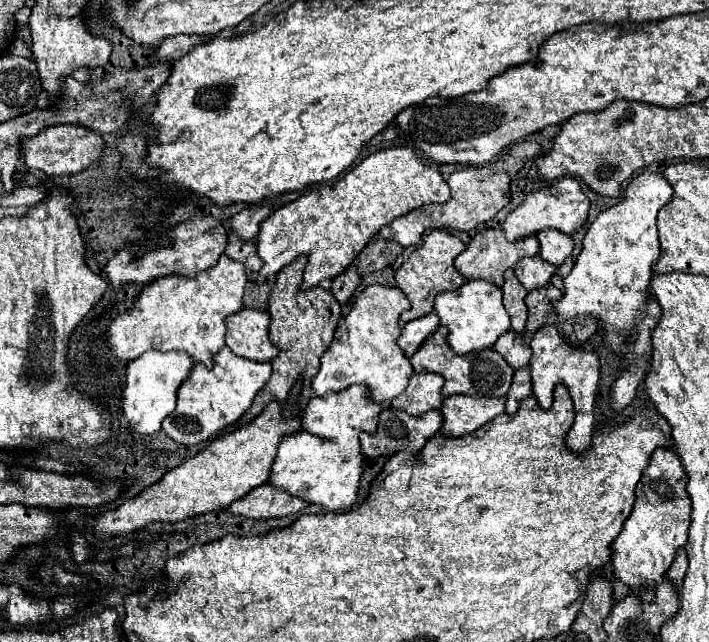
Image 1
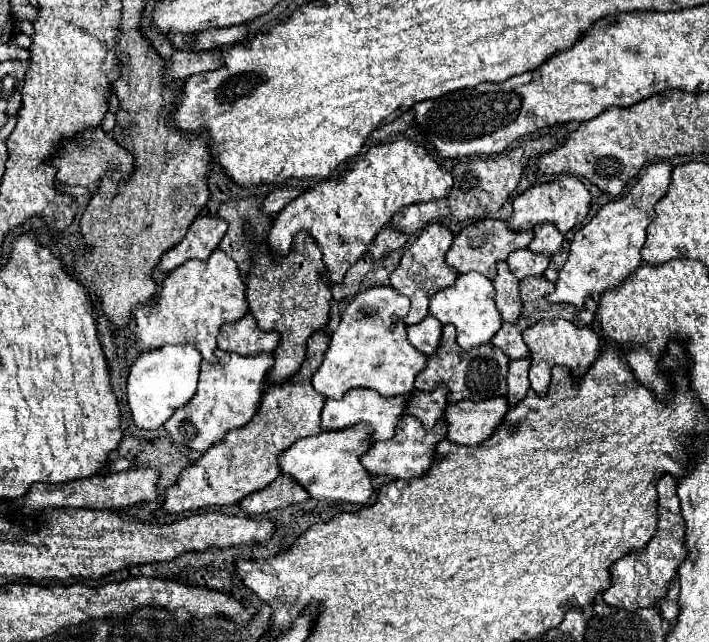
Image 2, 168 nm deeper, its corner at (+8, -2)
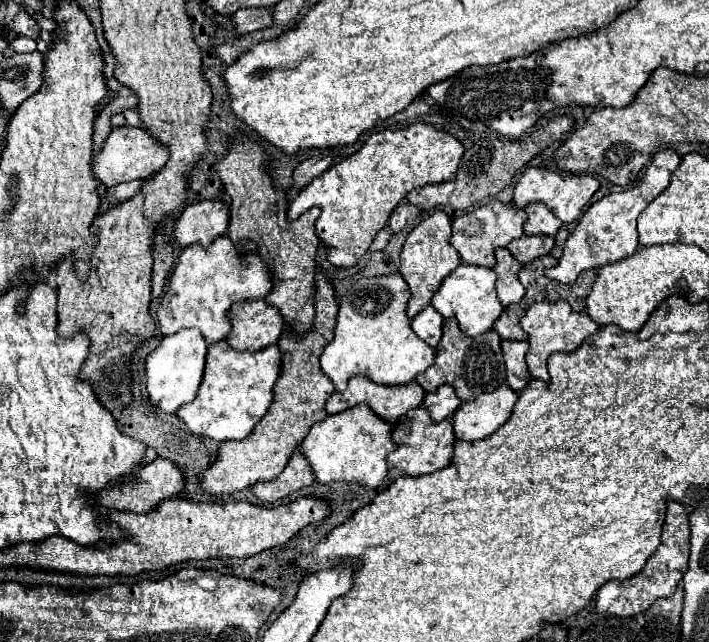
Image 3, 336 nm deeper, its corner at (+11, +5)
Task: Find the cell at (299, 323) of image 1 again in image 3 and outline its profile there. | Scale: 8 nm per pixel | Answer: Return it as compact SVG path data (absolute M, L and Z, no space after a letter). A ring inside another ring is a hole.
M242 139L234 141L230 153L216 163L216 171L224 181L226 193L230 195L228 237L232 243L256 243L256 253L268 265L272 275L272 291L264 297L264 301L282 313L290 331L296 331L296 335L306 335L314 321L314 279L318 271L316 251L320 245L314 231L314 221L318 219L320 209L308 209L294 221L286 219L286 195L266 177L266 157L260 145Z

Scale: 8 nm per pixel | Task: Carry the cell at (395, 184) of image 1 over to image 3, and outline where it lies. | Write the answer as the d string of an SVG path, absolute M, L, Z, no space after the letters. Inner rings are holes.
M416 123L398 131L374 133L354 155L332 165L322 175L318 175L310 185L304 187L296 195L296 199L288 205L288 219L296 219L298 213L304 213L312 205L318 205L322 213L316 219L316 235L328 247L328 261L334 267L352 267L366 253L374 235L386 225L390 213L406 197L406 193L424 185L452 181L456 175L458 163L462 159L462 153L464 153L464 147L452 135L424 123Z

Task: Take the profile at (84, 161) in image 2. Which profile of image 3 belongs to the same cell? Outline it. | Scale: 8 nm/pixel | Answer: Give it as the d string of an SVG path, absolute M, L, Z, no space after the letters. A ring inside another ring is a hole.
M122 125L122 127L112 127L110 135L106 137L100 153L94 157L92 167L94 175L104 183L106 187L114 187L118 183L134 181L134 179L146 179L154 171L160 169L168 161L168 149L154 141L144 129Z

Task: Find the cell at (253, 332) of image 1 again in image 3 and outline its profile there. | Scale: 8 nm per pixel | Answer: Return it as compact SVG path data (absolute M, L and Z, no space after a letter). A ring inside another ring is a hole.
M264 299L236 303L228 311L232 331L226 341L236 351L258 351L278 343L284 331L284 319L278 309L266 305Z

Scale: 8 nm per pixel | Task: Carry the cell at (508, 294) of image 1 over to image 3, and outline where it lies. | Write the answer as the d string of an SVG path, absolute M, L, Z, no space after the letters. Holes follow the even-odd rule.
M496 249L496 293L498 299L504 307L518 303L524 297L524 287L518 281L518 271L520 271L520 263L516 263L510 255L508 249Z

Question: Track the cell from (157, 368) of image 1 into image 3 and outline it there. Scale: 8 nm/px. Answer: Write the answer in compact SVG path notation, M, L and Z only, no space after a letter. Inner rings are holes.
M184 329L164 337L162 343L146 357L146 391L152 407L164 413L174 413L180 405L190 403L196 397L196 391L202 383L206 363L204 359L206 359L206 343L200 331Z

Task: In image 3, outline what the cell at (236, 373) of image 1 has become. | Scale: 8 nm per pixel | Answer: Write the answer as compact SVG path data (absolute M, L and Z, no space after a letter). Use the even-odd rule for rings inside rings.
M224 339L208 347L204 379L194 399L194 411L188 415L188 405L176 411L176 417L186 423L194 435L210 437L214 441L244 439L254 425L264 417L273 401L273 388L280 373L280 349L268 345L260 351L234 351Z

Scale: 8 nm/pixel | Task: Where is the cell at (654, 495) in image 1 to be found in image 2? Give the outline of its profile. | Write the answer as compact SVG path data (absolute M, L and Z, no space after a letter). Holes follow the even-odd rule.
M663 476L657 484L657 492L659 492L659 524L655 536L651 538L651 542L643 552L627 554L611 566L611 586L603 592L603 600L613 608L635 612L639 608L657 606L657 602L667 596L669 584L677 576L679 564L687 558L685 522L679 508L675 480L671 476Z

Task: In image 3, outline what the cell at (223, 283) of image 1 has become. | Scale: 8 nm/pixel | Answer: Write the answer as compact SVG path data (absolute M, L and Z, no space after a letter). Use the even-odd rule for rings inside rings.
M226 235L216 237L208 249L192 245L182 251L182 255L178 257L178 265L174 267L174 273L170 277L168 297L158 307L158 323L162 335L196 327L200 329L208 345L218 343L230 333L230 323L226 319L226 311L230 309L230 305L248 299L262 299L268 295L268 291L272 289L272 281L266 265L254 251L252 243L246 243L244 251L246 263L238 259L238 249Z

